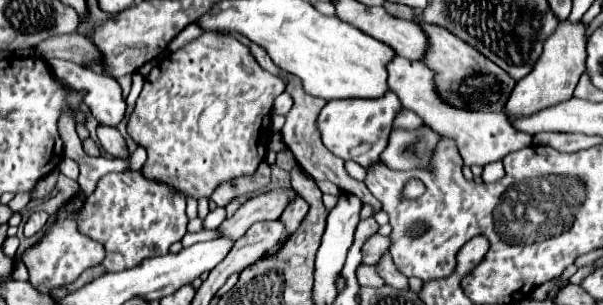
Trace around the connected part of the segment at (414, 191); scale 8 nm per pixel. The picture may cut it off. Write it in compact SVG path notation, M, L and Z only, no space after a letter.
M418 179L408 181L408 183L406 183L406 187L404 187L404 191L402 191L402 195L404 195L406 199L420 197L422 193L424 193L424 183L422 183L422 181L418 181Z

